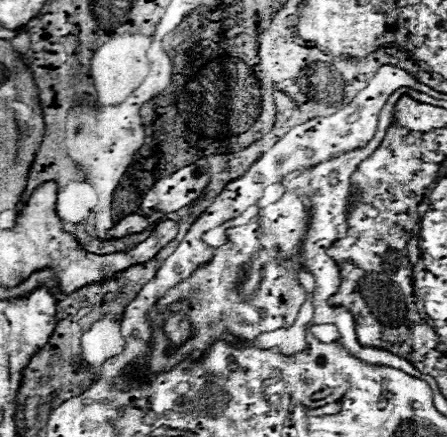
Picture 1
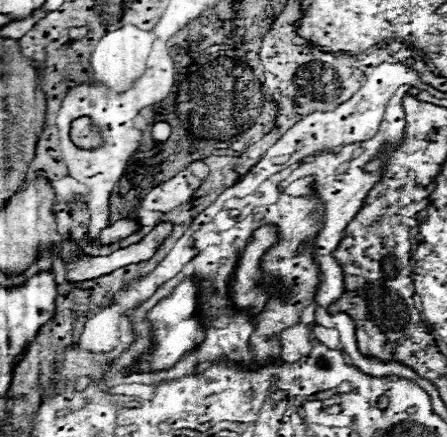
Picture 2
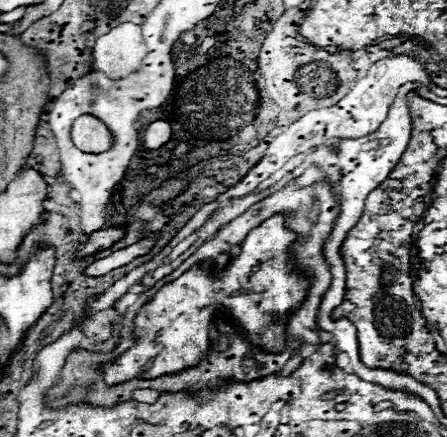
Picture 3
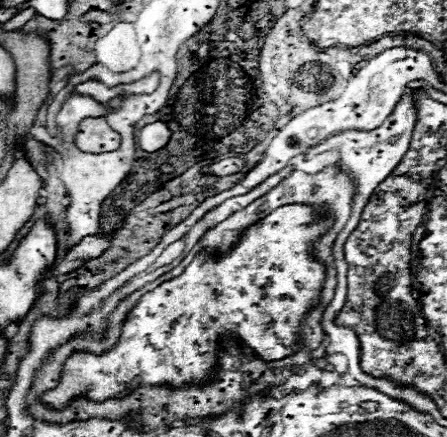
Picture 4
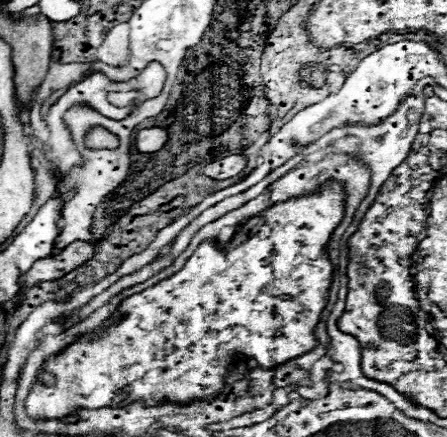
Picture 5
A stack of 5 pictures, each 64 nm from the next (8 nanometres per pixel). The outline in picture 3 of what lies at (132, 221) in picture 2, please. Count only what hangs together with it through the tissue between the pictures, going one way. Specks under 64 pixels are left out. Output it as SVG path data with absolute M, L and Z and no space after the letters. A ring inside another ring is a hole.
M114 226L114 228L106 228L100 232L94 232L90 236L90 240L84 244L84 248L78 252L78 256L88 256L94 252L102 252L106 248L110 248L114 242L118 242L124 236L126 228L124 226Z

